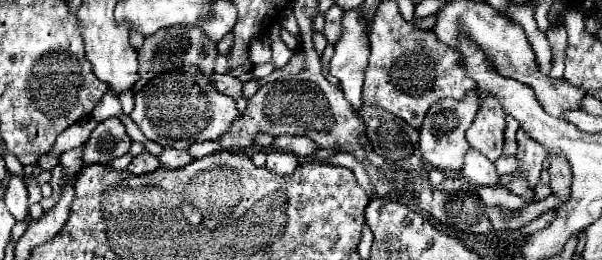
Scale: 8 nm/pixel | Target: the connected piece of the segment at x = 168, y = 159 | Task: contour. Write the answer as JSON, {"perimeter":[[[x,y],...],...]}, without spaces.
{"perimeter":[[[164,149],[158,159],[160,159],[160,165],[164,169],[180,169],[180,167],[184,167],[184,165],[188,165],[188,163],[194,161],[194,157],[190,157],[190,153],[186,149],[184,151]]]}

